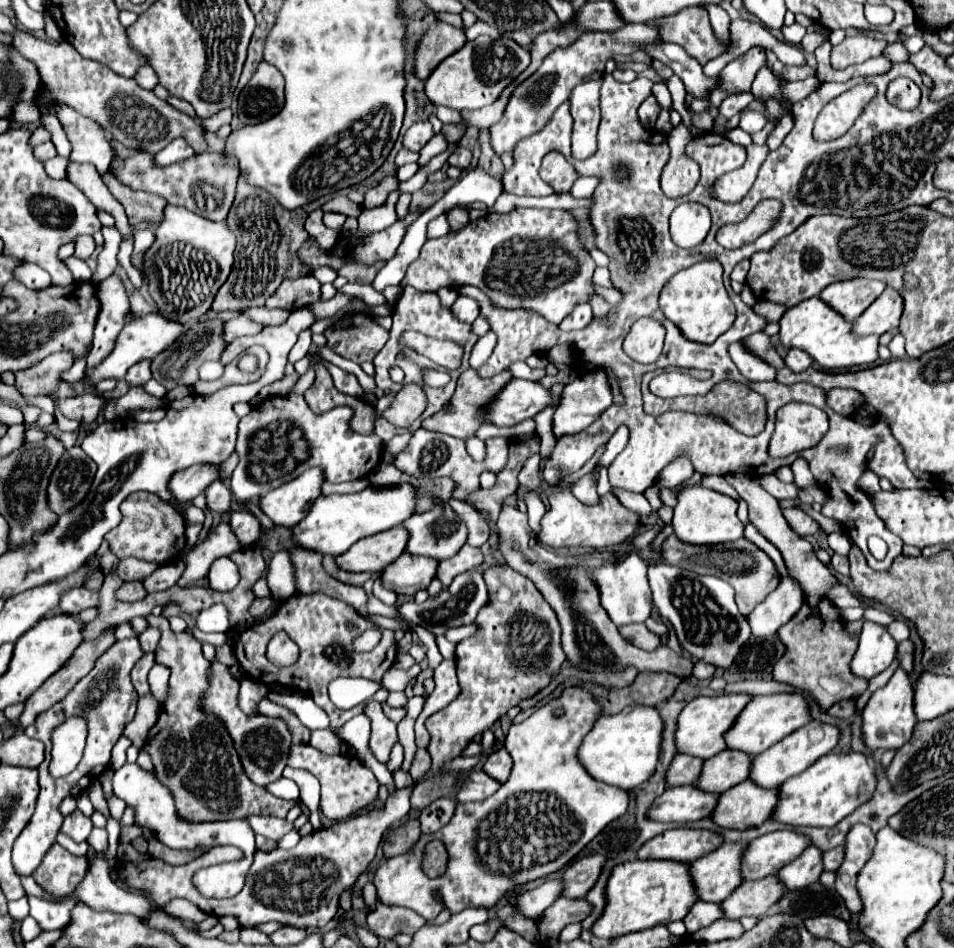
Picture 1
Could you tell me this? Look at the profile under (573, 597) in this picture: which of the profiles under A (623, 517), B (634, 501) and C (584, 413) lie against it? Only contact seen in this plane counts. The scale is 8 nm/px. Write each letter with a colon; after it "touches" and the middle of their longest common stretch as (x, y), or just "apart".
A: touches (543, 545)
B: apart
C: apart

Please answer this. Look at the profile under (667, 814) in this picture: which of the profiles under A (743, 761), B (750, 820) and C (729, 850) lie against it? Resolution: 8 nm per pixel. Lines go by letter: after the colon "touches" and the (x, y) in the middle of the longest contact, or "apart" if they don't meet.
A: touches (706, 790)
B: touches (716, 804)
C: apart

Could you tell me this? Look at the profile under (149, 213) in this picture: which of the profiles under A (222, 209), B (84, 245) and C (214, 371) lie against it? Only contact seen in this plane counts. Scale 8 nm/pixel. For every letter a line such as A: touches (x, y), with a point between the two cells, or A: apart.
A: touches (137, 189)
B: apart
C: apart

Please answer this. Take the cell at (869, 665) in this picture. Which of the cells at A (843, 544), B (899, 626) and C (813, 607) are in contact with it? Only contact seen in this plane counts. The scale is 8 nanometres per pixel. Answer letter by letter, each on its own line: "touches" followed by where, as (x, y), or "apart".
A: apart
B: touches (891, 634)
C: touches (851, 660)

